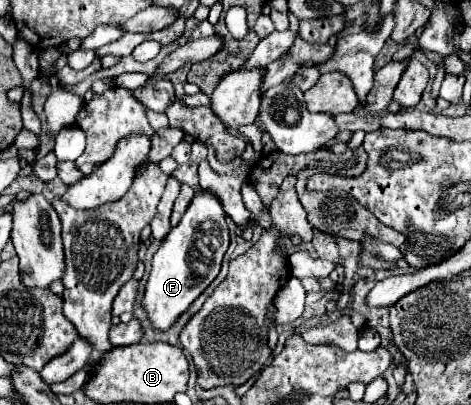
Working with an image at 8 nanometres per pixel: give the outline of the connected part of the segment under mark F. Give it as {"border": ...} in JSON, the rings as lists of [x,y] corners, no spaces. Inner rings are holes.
{"border":[[[203,191],[193,197],[181,223],[169,231],[153,255],[151,273],[145,285],[141,307],[147,311],[153,331],[165,333],[209,287],[221,269],[221,259],[229,247],[229,227],[217,197]]]}

